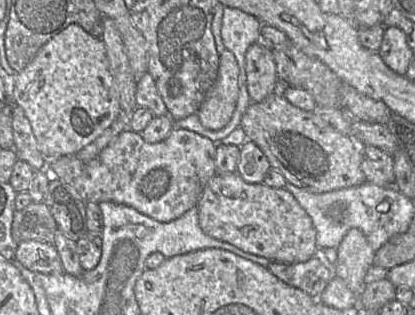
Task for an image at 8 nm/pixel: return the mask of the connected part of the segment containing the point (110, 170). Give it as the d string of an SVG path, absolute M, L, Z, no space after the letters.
M126 128L97 157L87 163L83 163L77 156L46 160L58 179L73 187L86 203L107 201L124 204L159 222L170 222L197 206L205 186L217 173L215 155L216 143L188 129L173 128L164 140L148 143L141 133Z

